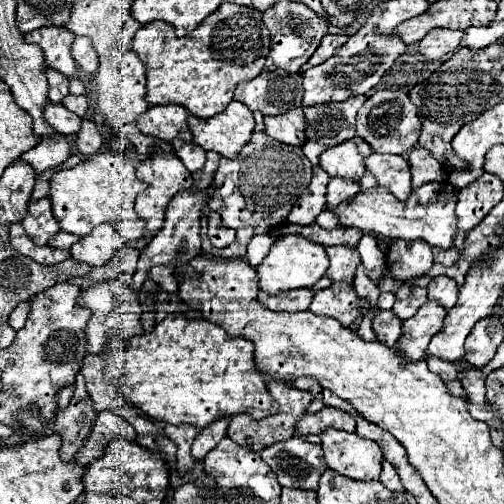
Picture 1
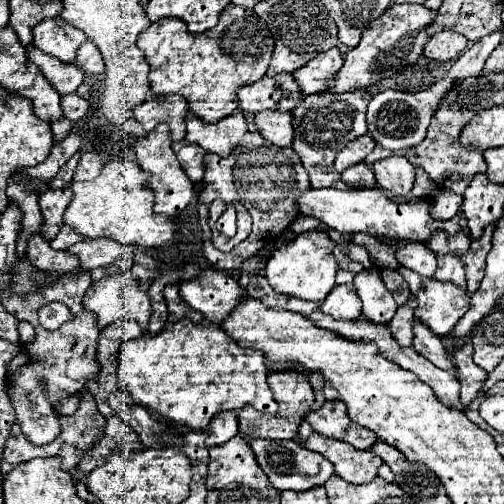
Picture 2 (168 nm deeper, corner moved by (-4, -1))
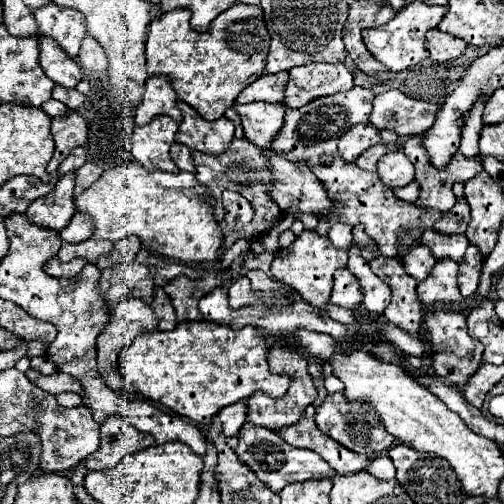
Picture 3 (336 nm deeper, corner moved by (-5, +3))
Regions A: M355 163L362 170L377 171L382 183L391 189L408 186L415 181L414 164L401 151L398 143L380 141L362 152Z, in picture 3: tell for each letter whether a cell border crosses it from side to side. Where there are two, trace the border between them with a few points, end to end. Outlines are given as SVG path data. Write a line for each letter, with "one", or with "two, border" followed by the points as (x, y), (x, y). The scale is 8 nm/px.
A: two, border (399, 149), (382, 155), (376, 162), (377, 170)

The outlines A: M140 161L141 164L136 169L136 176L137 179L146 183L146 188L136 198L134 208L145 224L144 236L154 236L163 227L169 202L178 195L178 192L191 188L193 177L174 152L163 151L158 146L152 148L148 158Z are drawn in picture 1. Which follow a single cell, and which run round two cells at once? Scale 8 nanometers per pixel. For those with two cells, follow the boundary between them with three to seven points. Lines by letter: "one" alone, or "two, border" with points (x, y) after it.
A: one

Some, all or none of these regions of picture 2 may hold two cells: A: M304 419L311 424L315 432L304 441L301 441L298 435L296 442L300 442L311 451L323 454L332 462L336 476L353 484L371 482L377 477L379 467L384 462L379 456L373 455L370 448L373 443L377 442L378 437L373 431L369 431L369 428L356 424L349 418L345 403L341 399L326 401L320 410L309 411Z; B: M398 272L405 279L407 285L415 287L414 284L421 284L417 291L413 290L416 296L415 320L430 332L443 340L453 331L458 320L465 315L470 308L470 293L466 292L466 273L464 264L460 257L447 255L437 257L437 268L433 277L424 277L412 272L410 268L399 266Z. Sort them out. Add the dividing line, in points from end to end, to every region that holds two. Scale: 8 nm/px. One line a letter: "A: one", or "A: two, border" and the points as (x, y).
A: two, border (314, 432), (342, 439), (359, 449), (369, 449)
B: two, border (431, 277), (454, 283), (465, 290)

